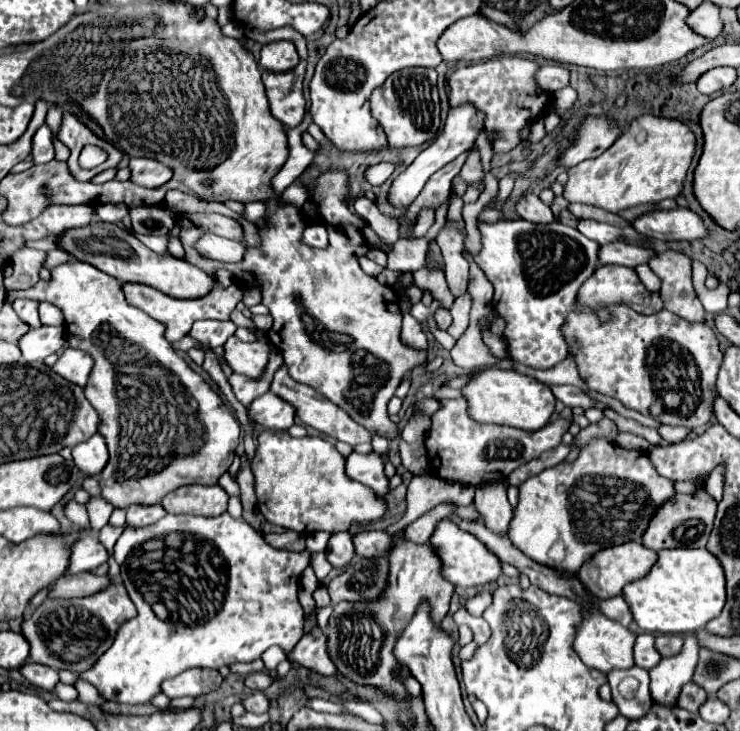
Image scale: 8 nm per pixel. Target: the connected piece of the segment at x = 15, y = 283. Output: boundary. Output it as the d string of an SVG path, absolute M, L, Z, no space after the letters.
M24 248L15 252L11 258L13 273L4 278L6 290L26 289L35 285L39 280L39 270L46 258L46 253L41 250Z

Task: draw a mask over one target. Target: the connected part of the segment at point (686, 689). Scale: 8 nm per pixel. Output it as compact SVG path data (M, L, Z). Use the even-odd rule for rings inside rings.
M685 683L677 697L677 707L683 707L687 711L699 711L705 699L707 699L707 693L701 691L701 687L697 687L695 683Z

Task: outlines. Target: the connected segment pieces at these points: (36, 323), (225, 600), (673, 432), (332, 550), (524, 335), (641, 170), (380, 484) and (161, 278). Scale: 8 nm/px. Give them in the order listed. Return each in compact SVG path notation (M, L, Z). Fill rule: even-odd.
M15 299L13 301L13 309L17 311L17 315L21 319L25 319L25 323L29 323L31 327L41 327L37 305L39 305L39 301L31 301L31 299Z
M167 513L163 519L159 519L153 525L137 527L137 529L135 527L125 527L123 529L123 535L119 537L119 541L115 545L113 557L121 565L121 579L123 579L123 585L125 585L131 601L137 607L137 617L131 619L129 623L123 623L121 629L117 631L117 637L115 637L113 645L97 659L97 663L89 671L85 671L85 673L79 675L81 679L85 679L93 687L97 687L99 695L105 701L117 701L117 703L129 703L129 705L137 705L137 703L149 705L151 699L161 693L161 683L165 679L171 679L171 677L179 675L185 669L191 669L191 667L221 669L223 665L233 665L237 661L249 663L253 659L259 659L263 655L263 651L269 649L271 645L279 645L289 655L293 651L293 647L297 645L297 641L301 639L301 635L303 635L303 609L301 609L299 599L297 599L297 589L299 589L299 583L297 581L299 581L301 573L305 571L305 567L309 565L309 553L307 551L293 553L293 551L273 549L271 545L267 545L263 541L263 535L257 533L249 523L245 523L243 519L233 519L229 513L223 513L219 517L195 517L195 515L171 515L171 513ZM155 601L157 603L163 603L167 607L169 617L165 621L159 619L153 613L153 603Z
M661 425L657 431L659 431L659 435L661 435L663 439L667 439L667 441L683 441L685 435L689 433L689 431L685 431L683 427L669 427L669 425Z
M347 531L333 533L329 543L327 543L325 555L327 555L327 559L329 559L329 563L333 567L337 567L337 569L347 567L353 561L353 555L355 555L353 543L351 543L351 535Z
M497 219L495 223L479 223L479 233L483 241L481 253L475 257L477 265L483 269L487 279L495 287L493 307L499 317L507 321L505 339L509 341L509 357L517 363L535 367L535 369L549 369L567 357L567 343L561 333L565 319L573 313L575 295L585 279L593 275L597 267L597 251L599 245L579 233L575 227L567 227L563 223L549 223L537 225L525 219Z
M639 115L629 129L599 157L571 167L563 197L569 203L583 203L617 213L641 203L655 203L677 197L683 191L687 169L695 155L695 135L681 119Z
M353 451L345 459L345 473L351 479L371 487L375 491L375 495L379 495L379 497L385 497L389 493L389 485L387 485L389 481L383 473L383 459L375 451L371 451L367 455Z
M89 223L81 229L65 231L61 235L63 243L61 247L75 255L75 259L93 263L93 267L101 269L103 273L119 279L121 283L143 283L155 289L161 289L165 295L177 297L177 299L199 299L211 293L217 285L213 277L209 277L199 267L191 265L185 259L177 259L171 253L155 253L149 247L145 247L137 237L127 233L123 227L115 223ZM111 227L111 229L109 229ZM185 289L185 291L179 291Z

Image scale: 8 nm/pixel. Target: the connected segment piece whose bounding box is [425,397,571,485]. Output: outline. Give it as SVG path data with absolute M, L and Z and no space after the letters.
M463 397L443 399L437 413L431 417L431 431L425 439L429 473L445 481L455 481L465 485L481 485L491 475L509 477L509 473L519 465L539 457L543 451L557 447L569 425L571 421L567 419L555 419L547 423L547 427L541 427L539 431L521 431L503 425L485 425L473 421L467 415L467 401Z

